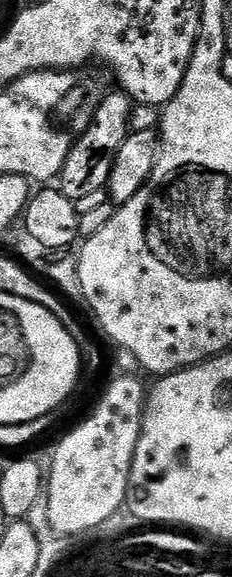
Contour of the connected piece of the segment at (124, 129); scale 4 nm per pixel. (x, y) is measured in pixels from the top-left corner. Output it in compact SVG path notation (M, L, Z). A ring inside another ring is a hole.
M105 92L98 111L94 111L90 127L73 141L70 155L66 155L66 163L58 178L58 188L60 193L72 202L83 199L94 191L105 191L109 188L118 147L122 147L122 143L133 128L134 102L127 93L115 92Z

